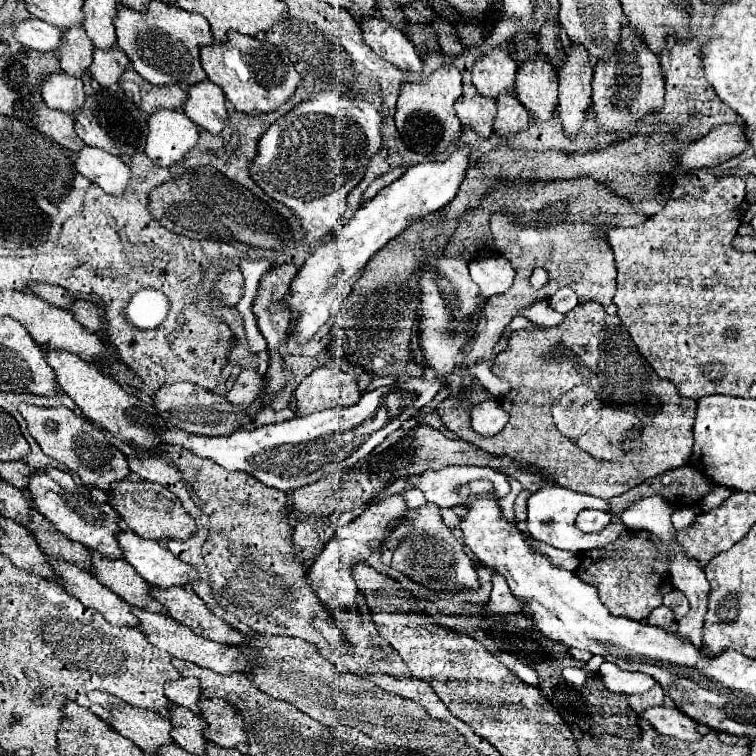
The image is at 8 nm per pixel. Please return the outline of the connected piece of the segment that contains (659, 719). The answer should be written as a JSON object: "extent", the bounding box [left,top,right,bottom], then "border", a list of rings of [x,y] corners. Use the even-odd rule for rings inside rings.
{"extent":[641,706,701,740],"border":[[[653,706],[647,708],[641,718],[649,722],[659,734],[671,736],[677,740],[701,740],[701,734],[695,732],[695,720],[691,720],[687,714],[679,712],[677,708],[665,708],[665,706]]]}

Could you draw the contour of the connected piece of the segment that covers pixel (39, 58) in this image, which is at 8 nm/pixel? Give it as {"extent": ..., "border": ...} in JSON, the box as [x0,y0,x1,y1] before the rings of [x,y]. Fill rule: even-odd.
{"extent":[3,48,61,96],"border":[[[21,48],[17,54],[11,56],[7,68],[3,70],[3,80],[21,96],[31,96],[39,94],[43,76],[59,70],[61,66],[55,52],[35,52],[29,48]]]}

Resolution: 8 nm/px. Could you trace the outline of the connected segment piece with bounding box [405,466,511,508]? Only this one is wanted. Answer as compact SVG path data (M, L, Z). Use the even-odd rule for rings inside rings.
M445 466L441 470L427 470L419 474L417 480L407 478L405 490L417 488L425 494L427 502L435 502L441 508L453 508L463 504L463 500L455 490L471 480L481 480L481 478L493 482L497 498L507 496L511 490L505 474L493 468L479 468L479 466Z

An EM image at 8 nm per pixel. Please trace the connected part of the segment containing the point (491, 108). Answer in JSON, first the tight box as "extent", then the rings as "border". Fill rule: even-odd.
{"extent":[455,94,497,136],"border":[[[475,94],[473,98],[461,96],[455,102],[455,112],[463,126],[473,128],[479,136],[491,136],[493,132],[493,118],[497,112],[495,100],[487,100],[485,96]]]}

